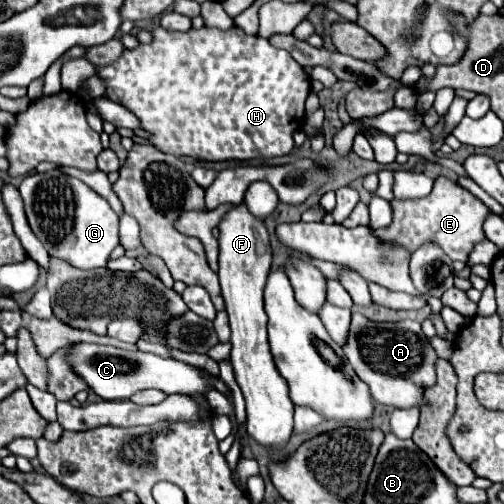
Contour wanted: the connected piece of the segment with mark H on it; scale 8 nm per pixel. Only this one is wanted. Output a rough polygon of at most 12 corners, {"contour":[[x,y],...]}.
{"contour":[[239,27],[97,67],[175,157],[293,149],[309,77]]}

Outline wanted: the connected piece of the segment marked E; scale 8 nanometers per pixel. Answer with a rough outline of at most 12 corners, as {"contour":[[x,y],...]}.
{"contour":[[449,177],[431,195],[393,199],[373,229],[405,247],[437,243],[465,263],[491,209]]}

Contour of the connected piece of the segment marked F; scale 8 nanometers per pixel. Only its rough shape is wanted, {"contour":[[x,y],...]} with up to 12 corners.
{"contour":[[243,203],[223,217],[219,281],[247,433],[293,435],[267,343],[269,233]]}

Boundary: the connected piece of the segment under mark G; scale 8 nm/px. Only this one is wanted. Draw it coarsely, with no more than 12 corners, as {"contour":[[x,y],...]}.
{"contour":[[59,169],[19,191],[51,257],[107,265],[119,217]]}

